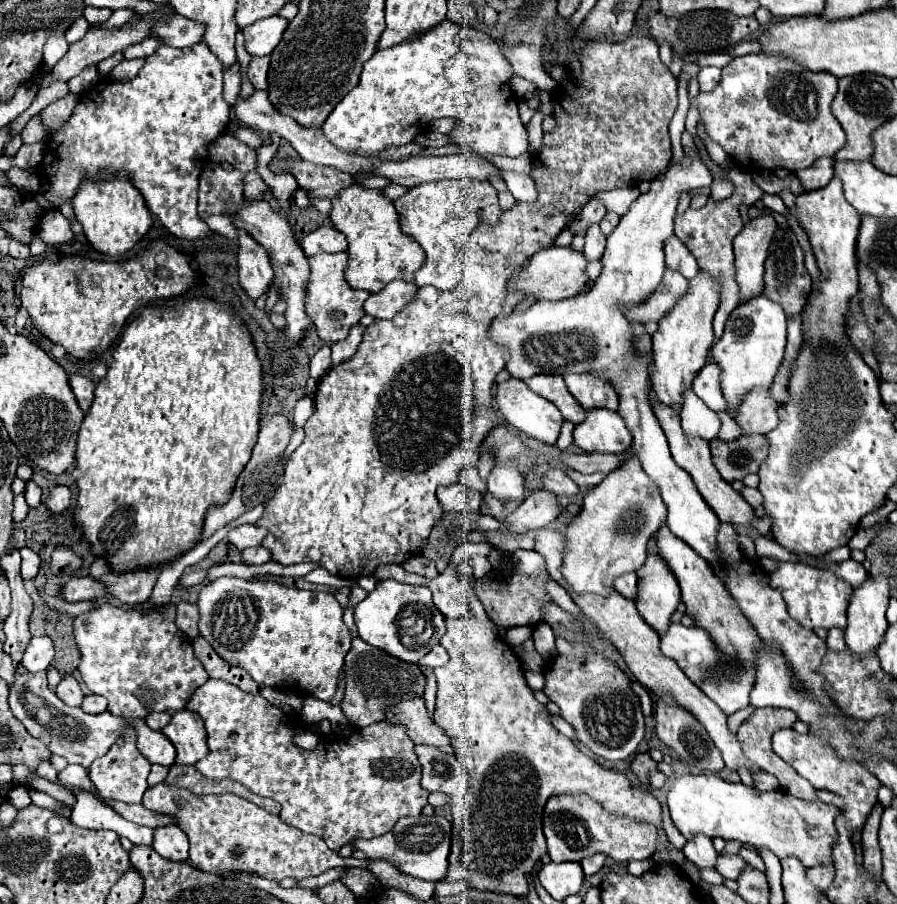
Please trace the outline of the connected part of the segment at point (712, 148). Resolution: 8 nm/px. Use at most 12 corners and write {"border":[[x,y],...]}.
{"border":[[700,122],[697,132],[717,165],[729,163],[729,155],[709,139]]}

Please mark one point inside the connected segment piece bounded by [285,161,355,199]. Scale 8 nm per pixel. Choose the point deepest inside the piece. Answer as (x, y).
(322, 181)

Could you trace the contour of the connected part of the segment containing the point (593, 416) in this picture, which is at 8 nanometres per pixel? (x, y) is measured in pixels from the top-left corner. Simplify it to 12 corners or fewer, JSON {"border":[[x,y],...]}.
{"border":[[591,409],[575,427],[587,453],[621,455],[631,431],[617,411]]}

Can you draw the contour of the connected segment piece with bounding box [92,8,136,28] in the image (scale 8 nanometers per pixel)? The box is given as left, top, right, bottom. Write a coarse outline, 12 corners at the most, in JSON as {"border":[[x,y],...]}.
{"border":[[122,8],[113,11],[111,17],[97,27],[121,27],[136,13]]}

